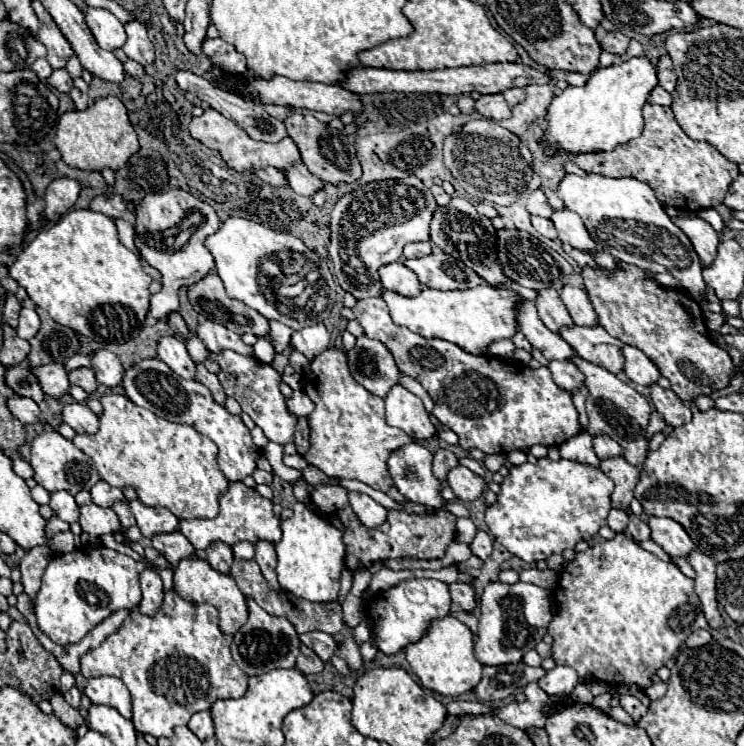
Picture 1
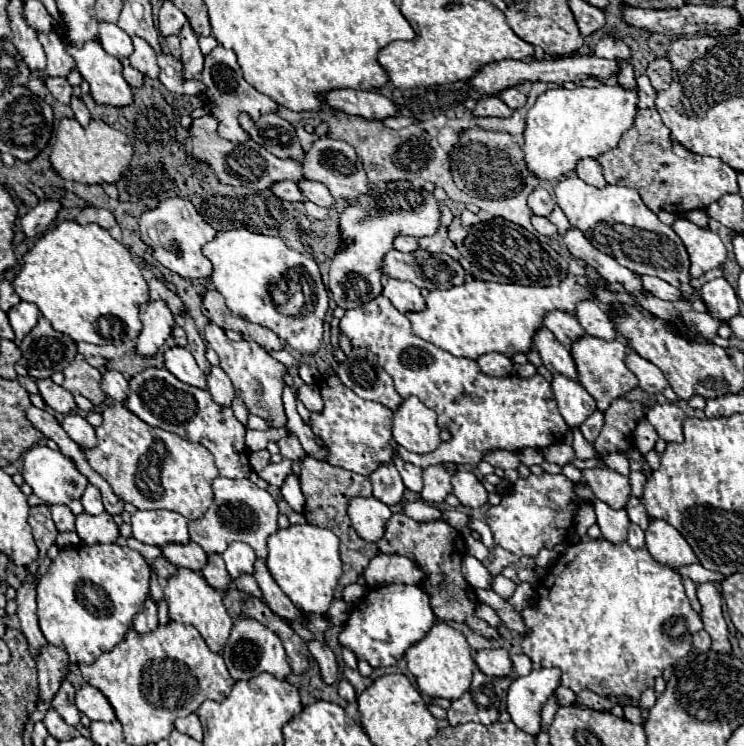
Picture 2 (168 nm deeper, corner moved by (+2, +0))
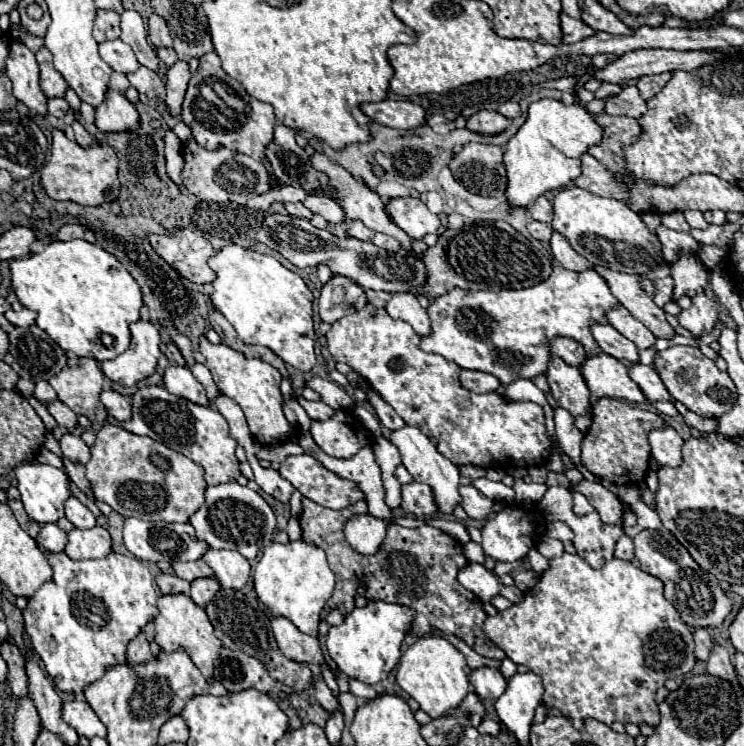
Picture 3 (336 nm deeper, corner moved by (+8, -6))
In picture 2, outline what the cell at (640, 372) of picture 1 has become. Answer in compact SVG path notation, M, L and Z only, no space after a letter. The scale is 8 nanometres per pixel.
M635 351L627 353L625 365L639 379L639 387L643 391L647 391L647 393L661 393L667 387L667 379L663 377L663 373L653 363L649 363L647 359L639 357Z

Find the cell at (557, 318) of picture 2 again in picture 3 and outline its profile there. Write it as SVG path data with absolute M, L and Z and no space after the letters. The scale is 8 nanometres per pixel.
M557 337L557 339L553 339L551 353L557 355L557 357L561 357L571 367L579 367L585 361L585 357L587 357L585 349L577 341L573 341L569 337Z

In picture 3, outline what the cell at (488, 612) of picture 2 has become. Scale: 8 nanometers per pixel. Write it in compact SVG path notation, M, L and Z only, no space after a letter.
M563 553L561 557L555 557L551 559L551 565L547 571L541 573L541 579L537 581L537 585L533 589L529 589L523 597L523 601L511 605L509 609L505 611L499 611L497 615L493 617L487 617L485 623L483 623L483 631L485 631L485 639L489 645L495 645L499 647L501 651L505 651L505 655L517 663L517 665L525 665L529 667L529 671L533 671L535 675L541 677L543 685L545 685L545 693L543 693L543 703L547 707L555 707L561 711L561 715L569 717L573 721L573 727L575 729L581 729L583 727L583 721L585 719L595 719L599 723L605 723L605 725L611 725L613 721L619 721L619 723L635 723L635 725L641 725L641 723L647 723L649 727L657 727L659 723L659 709L657 709L657 703L655 703L655 693L659 687L665 685L667 679L681 679L683 675L691 673L693 667L695 667L695 653L693 653L693 635L689 631L689 627L679 619L675 607L663 597L663 583L641 571L637 565L629 563L629 561L621 561L621 559L611 559L609 563L605 563L601 569L593 569L591 565L587 565L579 555L575 553Z

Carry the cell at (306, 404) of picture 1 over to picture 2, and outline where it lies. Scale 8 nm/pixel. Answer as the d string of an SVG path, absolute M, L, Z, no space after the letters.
M301 385L297 389L297 399L309 409L309 411L321 411L323 409L323 399L319 395L317 385Z

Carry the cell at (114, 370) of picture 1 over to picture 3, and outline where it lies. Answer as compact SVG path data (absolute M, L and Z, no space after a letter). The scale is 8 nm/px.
M105 389L101 393L101 401L107 407L107 413L117 421L129 421L131 419L131 399L115 393L113 389Z

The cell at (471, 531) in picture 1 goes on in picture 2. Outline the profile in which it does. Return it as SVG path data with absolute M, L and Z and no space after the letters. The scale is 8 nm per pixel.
M393 455L393 465L397 467L397 471L399 471L399 475L401 475L401 479L403 479L403 483L405 483L405 487L407 489L411 489L411 491L415 491L415 493L421 493L421 489L423 489L423 469L421 467L417 467L417 465L413 465L413 463L407 463L407 461L403 461L399 455Z

